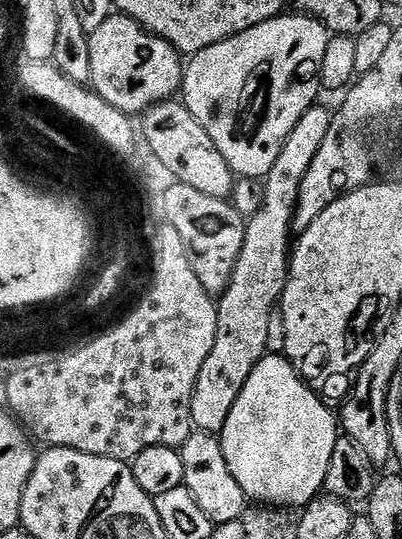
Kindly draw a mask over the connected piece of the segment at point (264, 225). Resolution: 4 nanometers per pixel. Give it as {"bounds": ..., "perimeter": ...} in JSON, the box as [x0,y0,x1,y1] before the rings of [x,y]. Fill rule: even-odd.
{"bounds":[192,104,333,435],"perimeter":[[[313,104],[307,112],[302,116],[302,120],[298,120],[298,124],[294,128],[294,132],[290,132],[290,136],[286,140],[286,144],[282,148],[282,152],[278,156],[278,160],[274,160],[274,168],[270,168],[268,177],[264,182],[264,203],[260,206],[260,210],[253,217],[247,219],[246,229],[244,232],[244,244],[242,252],[238,258],[238,264],[232,273],[232,280],[224,293],[219,297],[216,311],[218,312],[218,336],[214,336],[214,348],[210,348],[210,356],[206,356],[206,364],[202,364],[202,372],[198,372],[198,384],[194,388],[194,396],[192,397],[192,424],[196,430],[205,430],[207,434],[219,435],[226,420],[230,416],[230,408],[234,408],[234,400],[238,400],[238,392],[242,392],[242,384],[246,384],[246,380],[250,380],[250,372],[254,372],[254,368],[264,359],[264,355],[269,353],[270,346],[268,341],[272,338],[272,322],[274,326],[274,315],[277,313],[280,305],[280,297],[284,294],[284,289],[288,283],[288,272],[290,269],[290,247],[294,242],[294,231],[292,221],[296,215],[296,205],[298,204],[298,196],[302,188],[302,180],[306,180],[306,172],[310,168],[310,164],[314,164],[314,156],[318,156],[318,148],[322,148],[322,140],[326,140],[326,132],[330,132],[330,124],[332,123],[333,111],[327,110],[321,104]]]}

